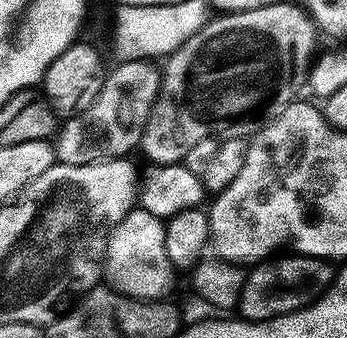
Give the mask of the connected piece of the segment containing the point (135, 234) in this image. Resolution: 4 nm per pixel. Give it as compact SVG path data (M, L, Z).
M133 209L108 236L104 275L115 291L135 299L164 299L172 287L174 268L166 257L165 224L143 209Z

